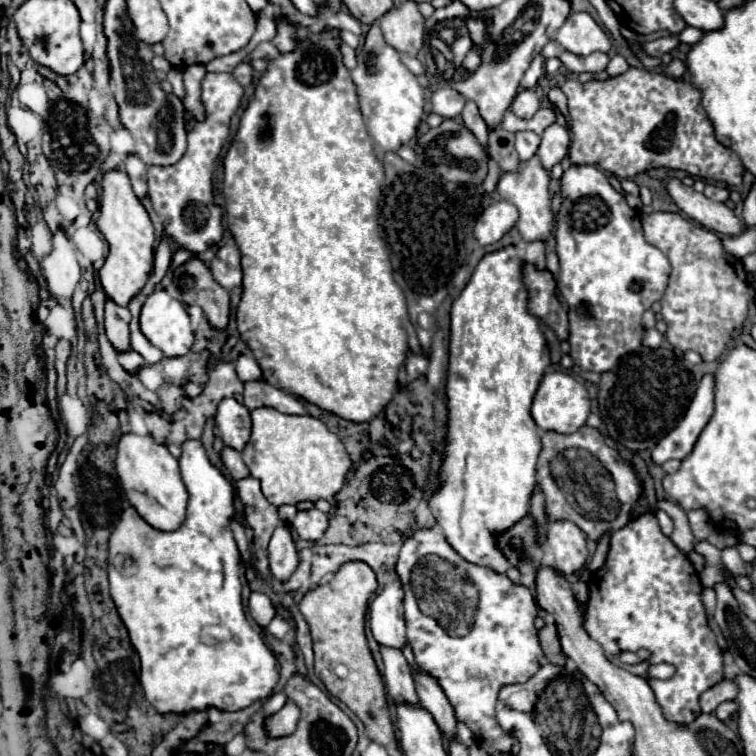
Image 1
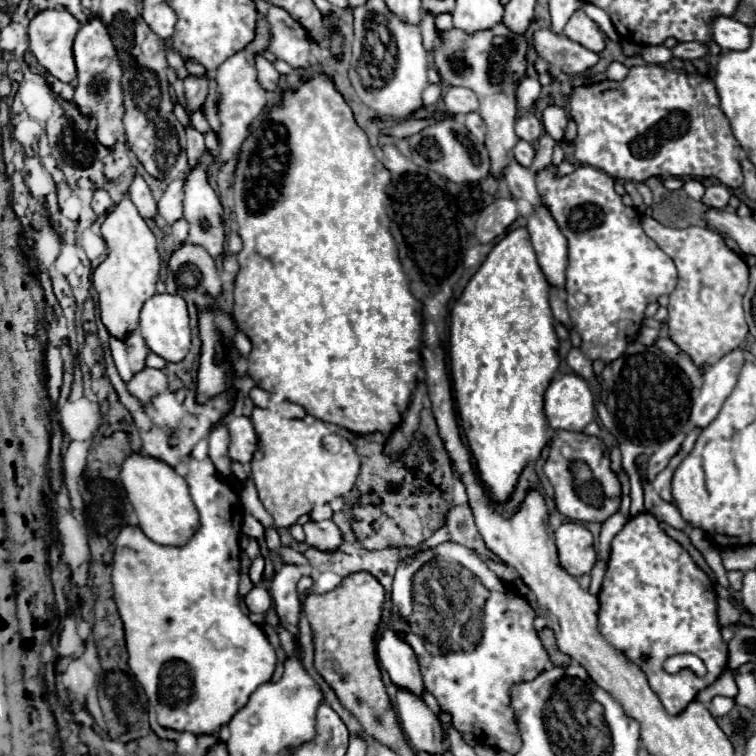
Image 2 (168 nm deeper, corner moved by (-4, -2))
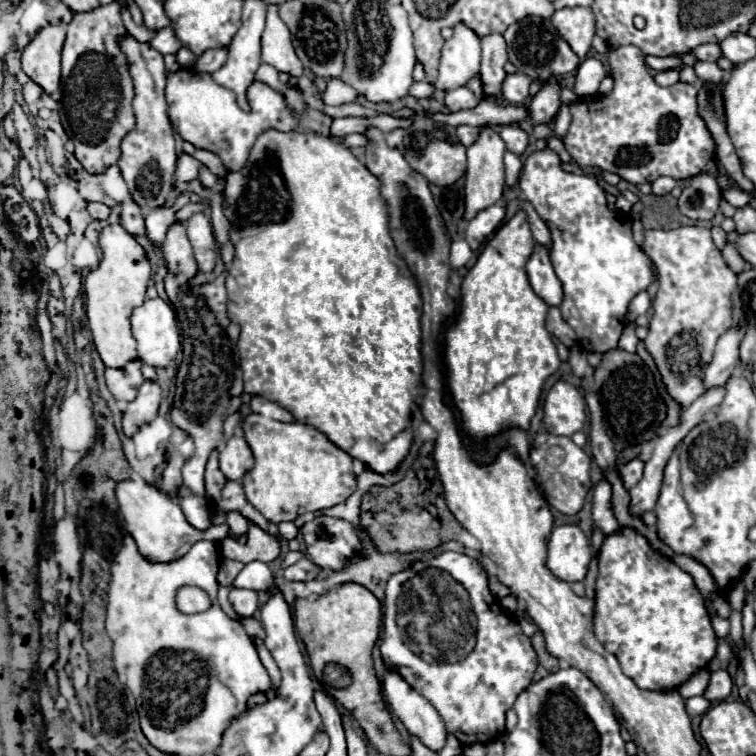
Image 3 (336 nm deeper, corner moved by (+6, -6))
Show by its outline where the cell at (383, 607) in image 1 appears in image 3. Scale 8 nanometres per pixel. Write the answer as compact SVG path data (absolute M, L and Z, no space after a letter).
M391 670L385 672L383 692L387 704L405 724L411 736L417 736L433 752L441 752L449 732L445 730L445 722L433 708L433 704L425 700L419 692L409 688L409 684L405 684L405 680L401 680L401 676Z

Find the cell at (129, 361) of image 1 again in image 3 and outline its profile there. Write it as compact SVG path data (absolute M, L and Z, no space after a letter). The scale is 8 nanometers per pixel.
M149 380L143 382L137 398L127 404L127 410L123 414L123 434L131 438L143 424L149 424L157 416L159 402L161 402L159 384Z

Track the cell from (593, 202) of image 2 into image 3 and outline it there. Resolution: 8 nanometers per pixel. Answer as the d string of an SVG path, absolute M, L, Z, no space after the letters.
M549 148L537 150L525 160L523 172L519 176L519 188L525 194L525 198L533 204L533 208L537 210L537 214L541 216L541 220L547 224L551 232L551 238L553 238L551 264L565 292L563 304L559 306L563 320L575 330L579 346L585 348L587 352L605 354L607 350L617 348L619 336L625 328L625 314L631 298L637 292L645 290L655 278L651 260L645 256L645 252L639 250L639 246L633 240L631 220L607 208L605 192L593 176L583 176L583 174L579 176L579 174L565 172L561 168L561 160L557 158L557 154L549 152Z

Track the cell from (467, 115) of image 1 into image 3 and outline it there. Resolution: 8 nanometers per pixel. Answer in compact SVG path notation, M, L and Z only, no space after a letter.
M457 126L457 138L463 146L471 146L479 136L479 128L475 126Z

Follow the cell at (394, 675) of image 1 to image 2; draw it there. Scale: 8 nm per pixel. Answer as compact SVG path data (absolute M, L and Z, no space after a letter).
M399 688L397 690L397 710L401 718L403 732L415 750L423 752L443 752L443 730L439 718L429 710L421 696Z

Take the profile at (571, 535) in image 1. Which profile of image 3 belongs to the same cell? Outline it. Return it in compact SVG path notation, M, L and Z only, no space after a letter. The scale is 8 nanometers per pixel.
M575 524L553 528L549 538L547 568L565 582L581 582L591 560L589 538Z

